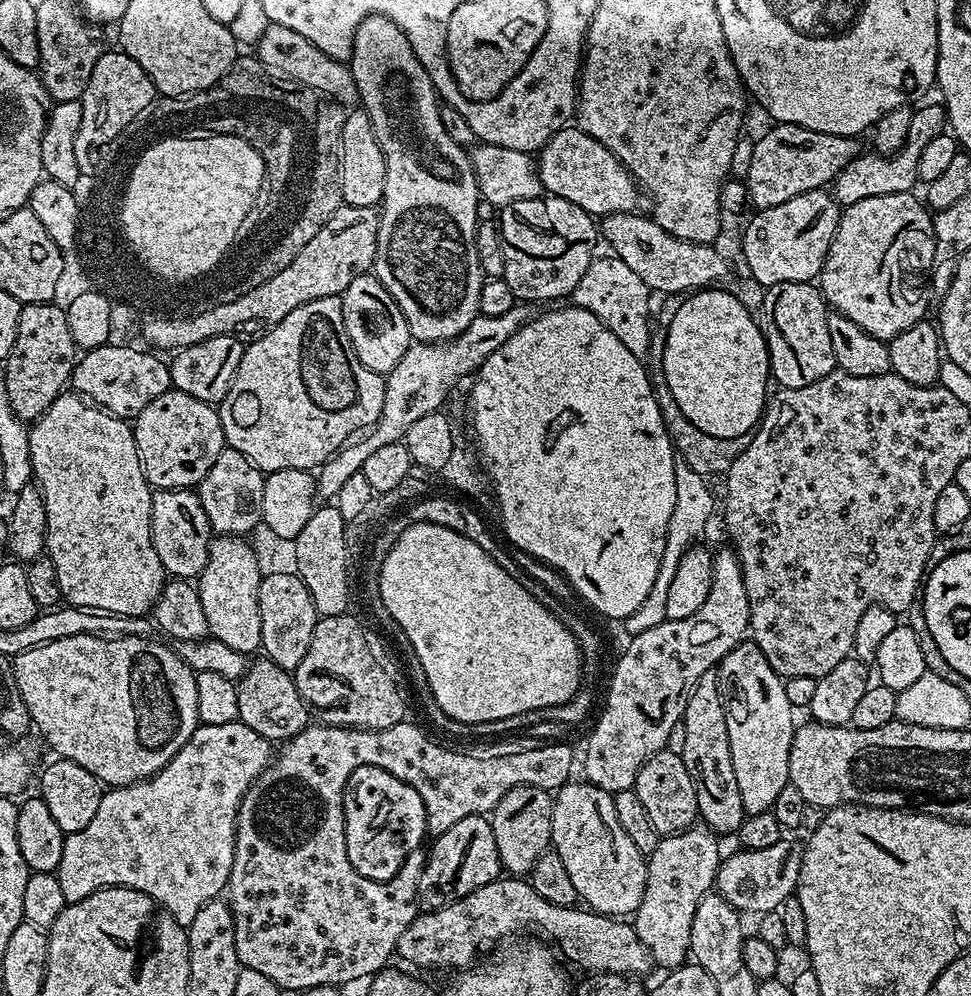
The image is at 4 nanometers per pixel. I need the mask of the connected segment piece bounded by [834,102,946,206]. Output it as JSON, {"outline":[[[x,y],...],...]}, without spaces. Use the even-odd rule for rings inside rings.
{"outline":[[[943,103],[923,104],[919,105],[920,109],[917,107],[913,111],[910,134],[906,134],[906,142],[895,156],[861,154],[854,162],[850,162],[850,166],[846,166],[838,173],[834,181],[834,195],[841,206],[862,202],[862,198],[882,198],[882,194],[902,194],[915,189],[915,184],[920,180],[918,162],[922,158],[922,150],[926,150],[930,141],[942,135],[946,128]]]}

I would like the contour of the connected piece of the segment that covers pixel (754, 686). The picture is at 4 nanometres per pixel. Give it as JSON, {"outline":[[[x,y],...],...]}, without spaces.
{"outline":[[[741,642],[726,654],[718,665],[720,694],[724,698],[724,713],[730,738],[730,754],[734,762],[734,778],[738,778],[738,790],[742,793],[742,806],[747,815],[753,816],[759,812],[767,812],[772,803],[789,787],[788,771],[790,770],[790,746],[792,736],[798,727],[797,721],[792,721],[794,710],[786,699],[784,680],[766,662],[766,654],[758,650],[751,642]]]}

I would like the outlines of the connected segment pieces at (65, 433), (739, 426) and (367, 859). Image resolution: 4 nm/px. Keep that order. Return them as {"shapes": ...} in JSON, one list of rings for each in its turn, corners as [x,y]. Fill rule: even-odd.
{"shapes":[[[[65,394],[58,397],[50,406],[50,410],[46,410],[46,414],[42,414],[39,420],[29,427],[28,437],[30,438],[32,474],[46,506],[46,526],[48,527],[46,556],[54,562],[54,570],[58,570],[61,597],[73,608],[108,612],[112,616],[147,617],[162,594],[166,583],[166,573],[162,562],[158,562],[158,553],[154,551],[154,542],[150,534],[150,502],[154,489],[144,477],[142,462],[138,458],[138,446],[134,442],[132,424],[127,419],[105,412],[103,408],[89,402],[79,394]]],[[[709,286],[703,290],[693,291],[685,295],[684,300],[676,308],[672,321],[668,324],[668,333],[664,336],[664,380],[668,383],[667,395],[674,402],[678,402],[678,410],[702,430],[702,434],[710,434],[714,438],[738,438],[747,436],[759,425],[761,416],[764,415],[766,397],[769,395],[770,387],[770,365],[768,363],[768,343],[764,340],[764,331],[760,329],[757,317],[748,313],[748,308],[732,292],[723,292],[723,287]]],[[[360,766],[343,792],[343,822],[347,857],[358,874],[372,881],[388,881],[428,834],[422,798],[412,786],[376,766]]]]}

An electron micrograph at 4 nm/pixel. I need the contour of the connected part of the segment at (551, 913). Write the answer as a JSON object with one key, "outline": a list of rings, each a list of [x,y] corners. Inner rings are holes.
{"outline":[[[501,878],[466,894],[461,900],[454,900],[443,904],[433,912],[420,912],[406,930],[402,930],[402,936],[396,943],[395,955],[405,960],[405,965],[416,968],[456,968],[464,970],[477,963],[479,952],[491,953],[499,940],[507,936],[516,936],[519,932],[529,932],[529,937],[540,942],[551,942],[558,949],[559,955],[569,965],[577,964],[584,968],[585,973],[613,972],[623,976],[639,977],[640,972],[653,971],[652,955],[646,950],[638,938],[635,927],[631,923],[615,916],[604,916],[600,912],[594,912],[584,906],[554,906],[538,894],[538,890],[532,888],[531,883],[524,878]]]}

